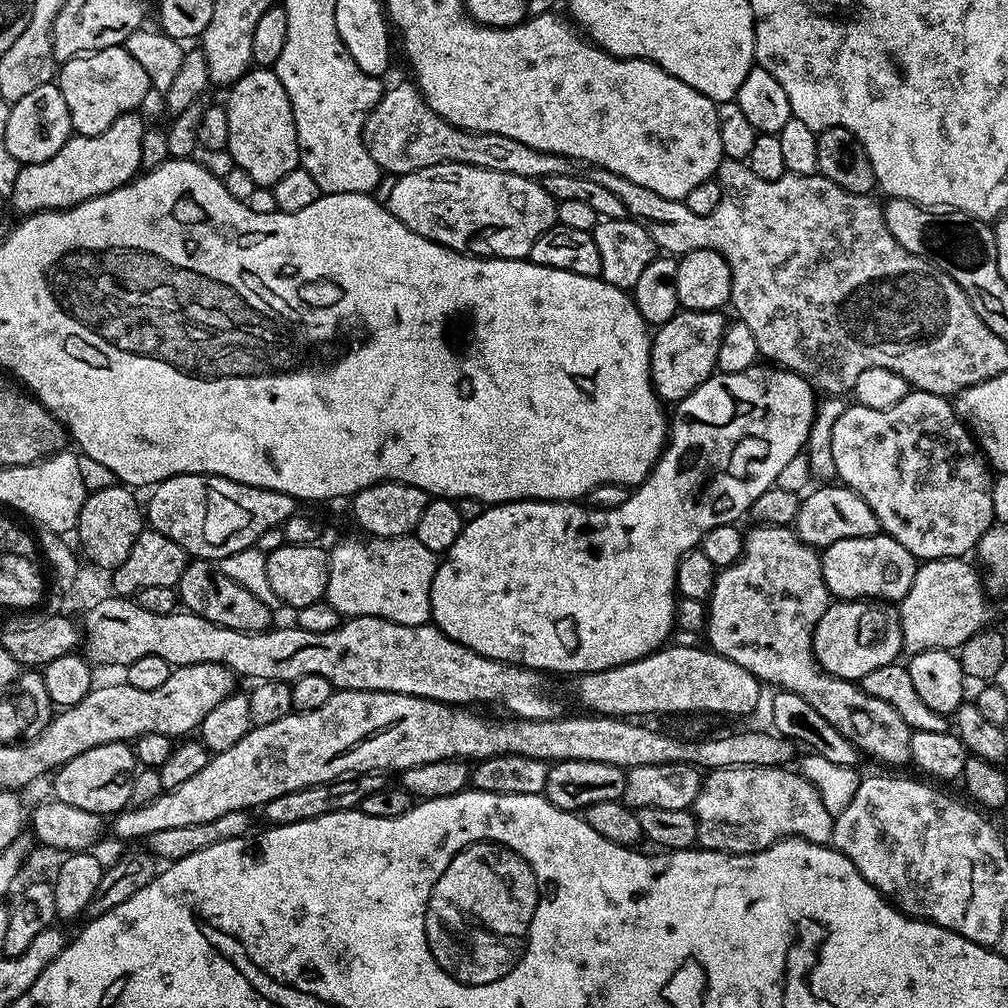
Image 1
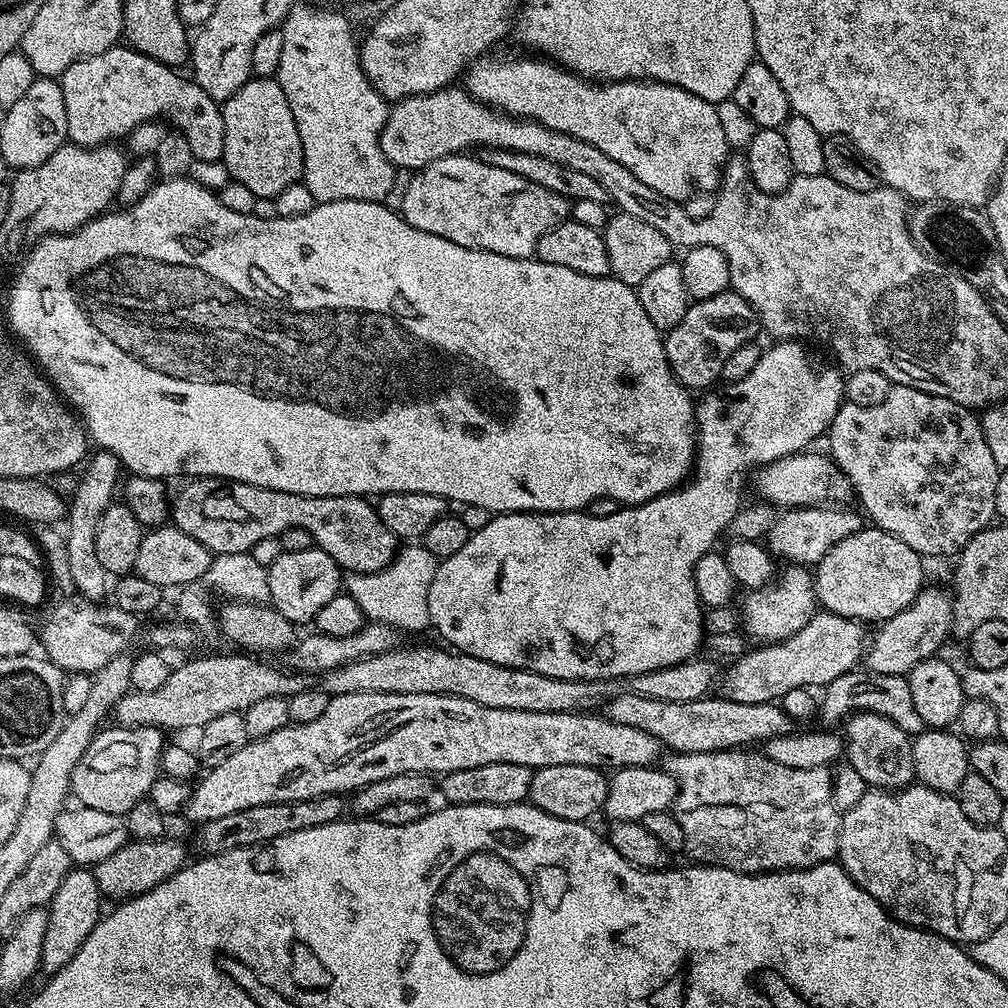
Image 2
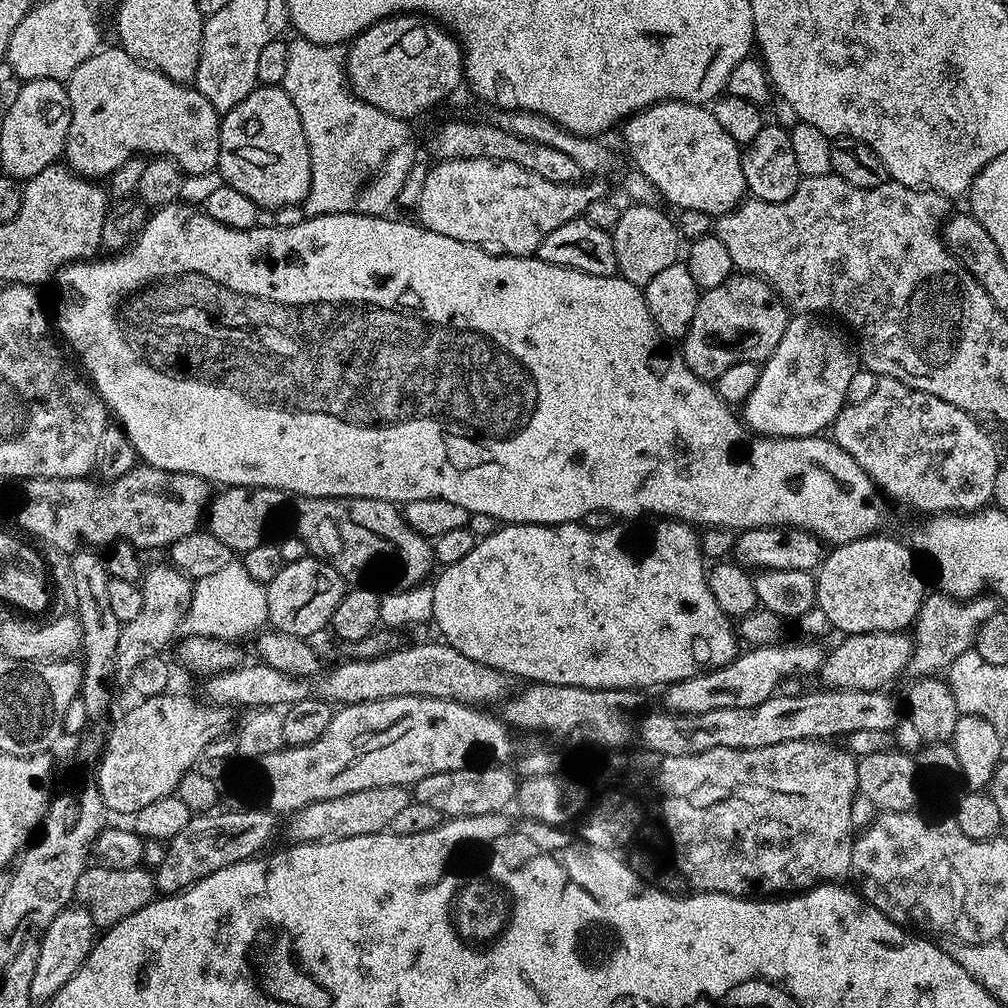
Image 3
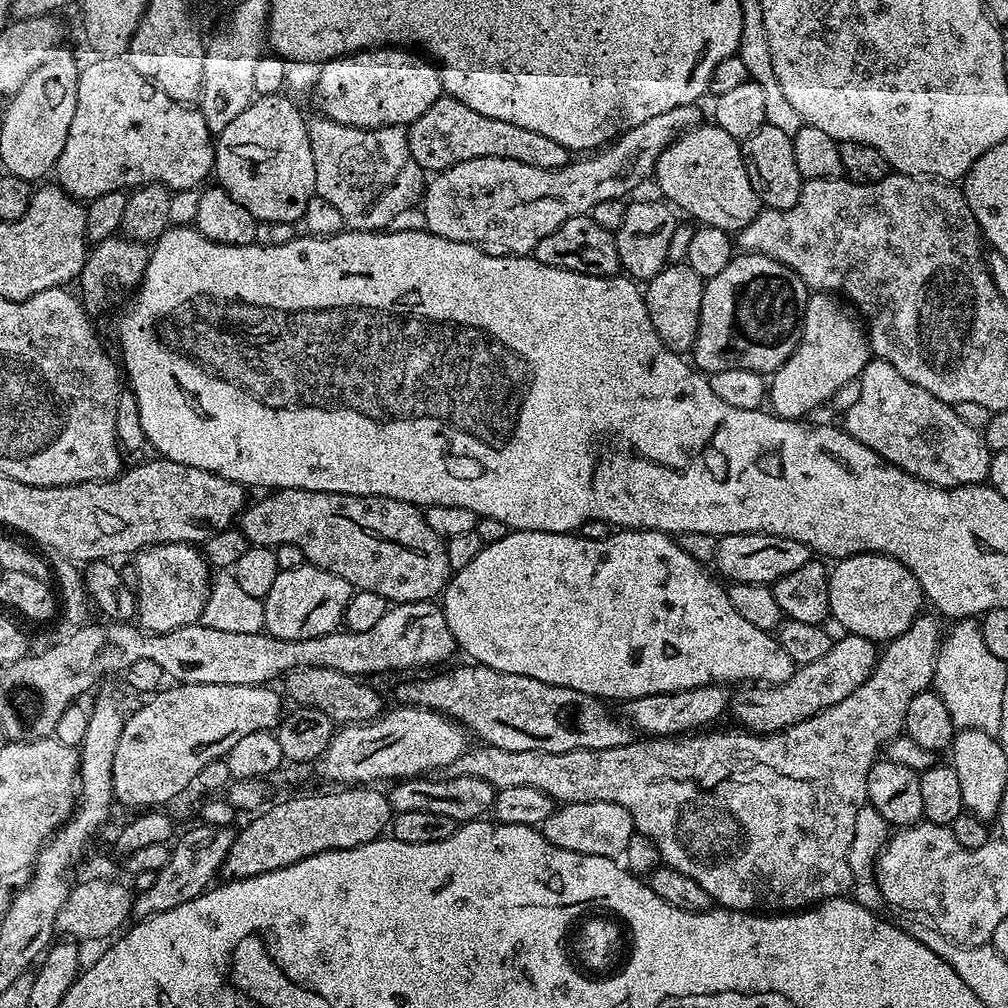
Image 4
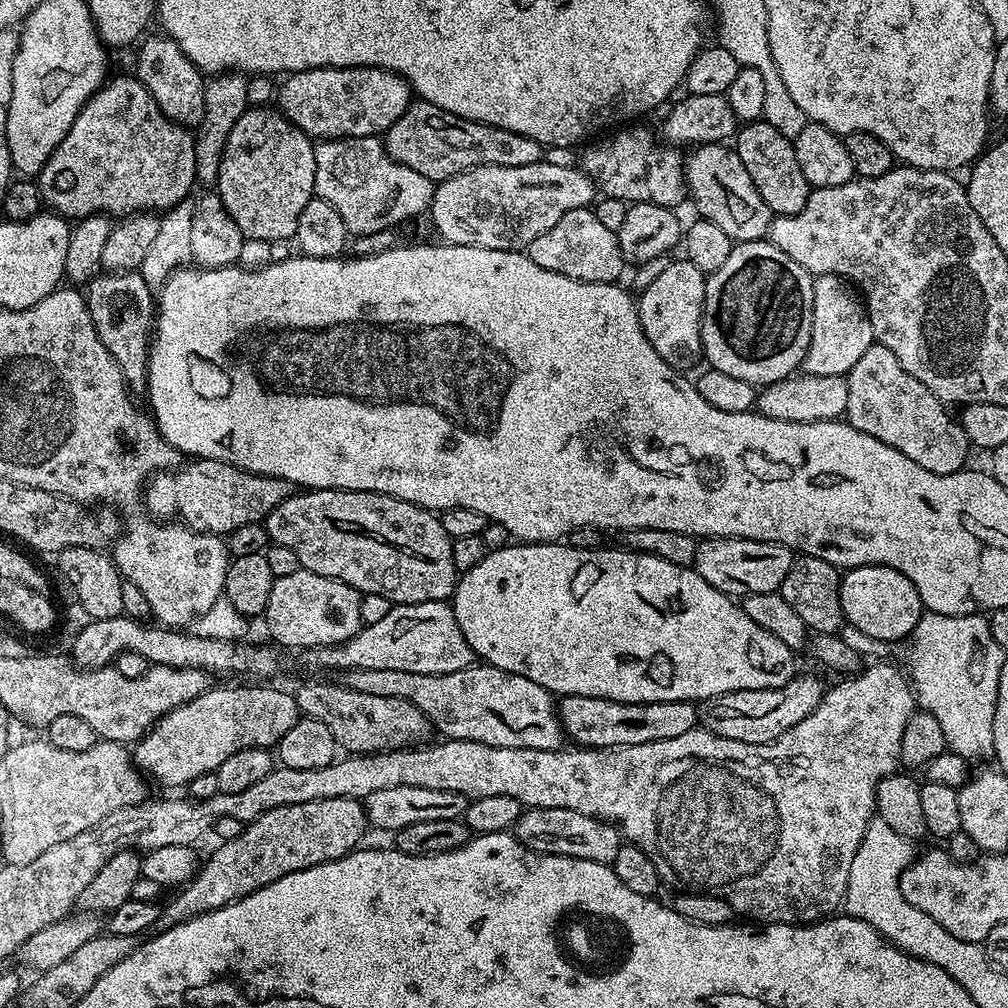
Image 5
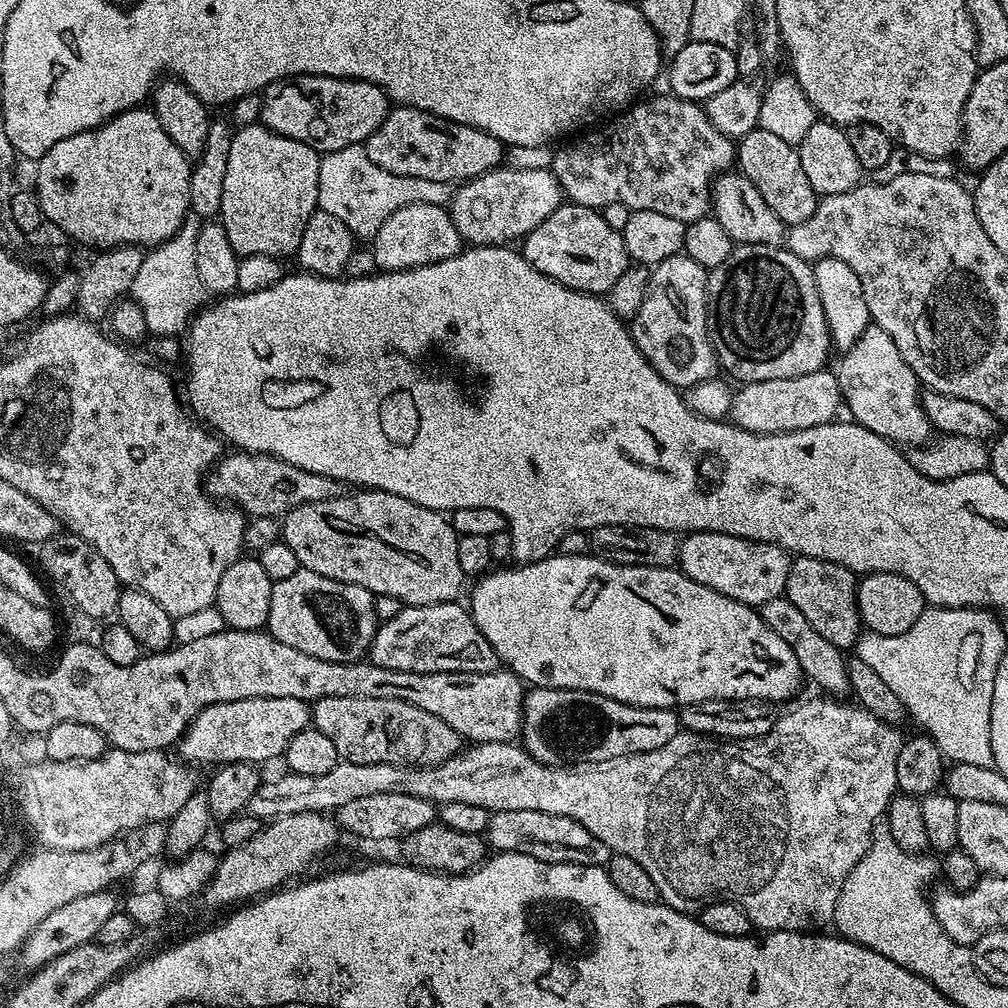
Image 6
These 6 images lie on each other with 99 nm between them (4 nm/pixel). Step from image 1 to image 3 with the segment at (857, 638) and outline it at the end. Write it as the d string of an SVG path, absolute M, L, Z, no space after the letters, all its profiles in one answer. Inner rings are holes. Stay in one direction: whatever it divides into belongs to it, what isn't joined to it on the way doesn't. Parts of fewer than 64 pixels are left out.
M799 639L788 645L785 645L786 643L784 642L779 642L753 647L751 650L746 650L750 652L744 652L741 656L733 655L720 668L701 670L695 676L669 684L663 689L663 707L669 712L677 712L678 714L702 714L705 710L722 710L722 706L758 706L762 702L769 700L771 696L777 695L779 688L776 687L787 676L808 676L811 672L813 675L819 673L820 667L824 665L825 649L820 649L816 645L819 643L813 642L811 639Z

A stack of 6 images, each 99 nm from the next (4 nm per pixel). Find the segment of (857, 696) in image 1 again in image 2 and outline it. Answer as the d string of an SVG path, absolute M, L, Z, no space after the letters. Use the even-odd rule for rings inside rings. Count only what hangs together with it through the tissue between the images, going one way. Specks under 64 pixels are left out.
M788 566L764 588L754 588L747 593L744 608L739 609L742 621L742 632L749 641L763 644L783 642L790 638L802 626L810 622L810 618L818 611L814 576L807 567ZM858 712L848 717L842 728L846 737L846 760L872 790L899 790L913 783L916 764L912 760L913 737L908 736L890 718L873 712Z

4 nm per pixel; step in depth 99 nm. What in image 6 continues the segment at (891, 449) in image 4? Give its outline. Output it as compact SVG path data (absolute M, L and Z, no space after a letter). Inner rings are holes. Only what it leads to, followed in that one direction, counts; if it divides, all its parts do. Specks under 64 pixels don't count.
M869 323L854 346L850 346L850 350L839 359L840 365L835 365L834 371L843 407L846 412L848 408L852 415L849 417L861 424L865 432L878 434L897 446L920 446L928 435L933 435L932 423L926 418L920 405L922 385L916 379L914 370L906 366L906 358L902 358L898 346L894 346L894 338L890 338L886 330Z

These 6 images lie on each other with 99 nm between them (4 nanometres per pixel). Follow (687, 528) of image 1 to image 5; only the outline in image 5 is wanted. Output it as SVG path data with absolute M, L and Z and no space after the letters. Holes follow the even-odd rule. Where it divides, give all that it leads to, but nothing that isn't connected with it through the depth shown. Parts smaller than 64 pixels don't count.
M822 274L813 279L814 318L810 322L810 346L804 355L803 371L809 376L842 376L870 350L874 343L867 307L857 289L842 276ZM512 542L502 550L488 551L482 562L474 566L474 570L466 570L457 579L456 591L450 597L454 618L462 634L466 634L466 640L470 642L473 653L485 664L492 664L495 668L501 668L510 674L522 674L522 678L530 678L530 682L538 682L538 686L542 686L557 697L589 696L623 704L653 704L675 700L699 702L711 696L726 694L730 690L728 668L732 671L731 687L735 690L783 688L797 675L797 657L792 649L783 644L770 630L762 630L762 626L758 626L758 622L753 622L750 614L746 614L733 597L727 596L722 590L714 590L714 586L710 586L706 578L697 574L695 567L674 566L674 562L666 562L666 558L658 558L649 552L629 552L623 546L608 547L582 550L573 546L571 542L550 544Z

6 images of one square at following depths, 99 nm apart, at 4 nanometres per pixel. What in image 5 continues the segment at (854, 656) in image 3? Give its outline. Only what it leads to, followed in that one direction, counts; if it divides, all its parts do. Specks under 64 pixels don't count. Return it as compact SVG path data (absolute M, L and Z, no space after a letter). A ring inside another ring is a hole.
M797 675L783 688L766 690L729 690L726 694L711 696L698 704L698 724L716 736L747 744L769 744L786 730L798 726L818 706L824 697L826 684L816 676Z

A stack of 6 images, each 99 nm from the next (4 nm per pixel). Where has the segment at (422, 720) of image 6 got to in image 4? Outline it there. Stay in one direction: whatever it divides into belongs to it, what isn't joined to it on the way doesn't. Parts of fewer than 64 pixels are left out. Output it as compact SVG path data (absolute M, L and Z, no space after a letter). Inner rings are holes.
M299 668L289 672L283 677L283 691L288 691L287 699L293 705L301 708L313 708L322 710L336 726L347 726L350 724L363 724L367 721L376 719L385 711L386 703L371 688L371 683L365 682L359 676L342 674L338 670L326 670L325 668Z

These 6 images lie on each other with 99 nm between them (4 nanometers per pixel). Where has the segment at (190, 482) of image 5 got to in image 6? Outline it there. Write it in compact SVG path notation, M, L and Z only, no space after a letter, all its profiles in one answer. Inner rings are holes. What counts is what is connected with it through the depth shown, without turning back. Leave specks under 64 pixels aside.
M229 451L212 465L206 477L206 491L213 500L227 502L249 517L274 516L283 517L284 513L310 502L326 502L335 496L345 495L345 485L340 481L310 474L302 466L290 466L282 458L261 456L259 452Z

